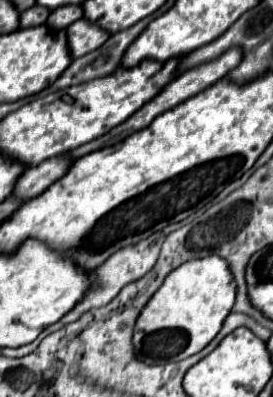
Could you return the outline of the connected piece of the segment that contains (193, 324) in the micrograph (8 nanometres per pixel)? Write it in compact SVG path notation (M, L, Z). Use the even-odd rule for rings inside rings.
M207 255L183 263L165 277L157 295L151 297L137 319L133 335L137 359L147 365L163 365L199 353L221 331L235 305L235 295L237 285L233 283L233 273L229 271L229 263L219 255Z

